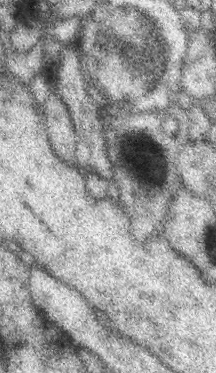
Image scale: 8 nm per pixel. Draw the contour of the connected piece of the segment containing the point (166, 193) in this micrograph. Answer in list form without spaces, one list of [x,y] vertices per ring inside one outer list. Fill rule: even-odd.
[[[180,101],[166,110],[158,112],[130,111],[117,105],[98,105],[98,121],[108,142],[108,158],[112,162],[114,182],[120,192],[122,208],[128,214],[132,238],[138,242],[150,242],[160,236],[164,216],[170,208],[170,202],[176,194],[178,174],[176,174],[176,156],[180,148],[188,142],[187,109]],[[146,144],[146,148],[144,148]]]

